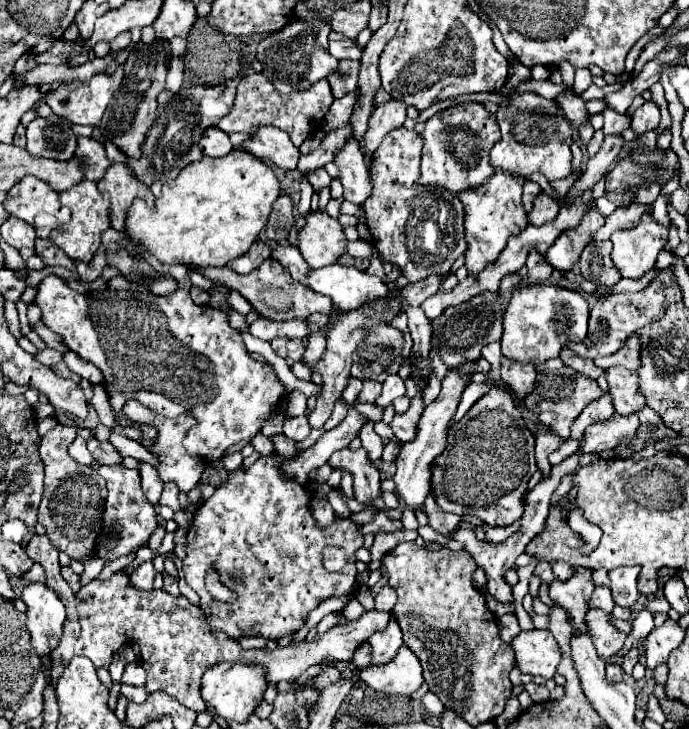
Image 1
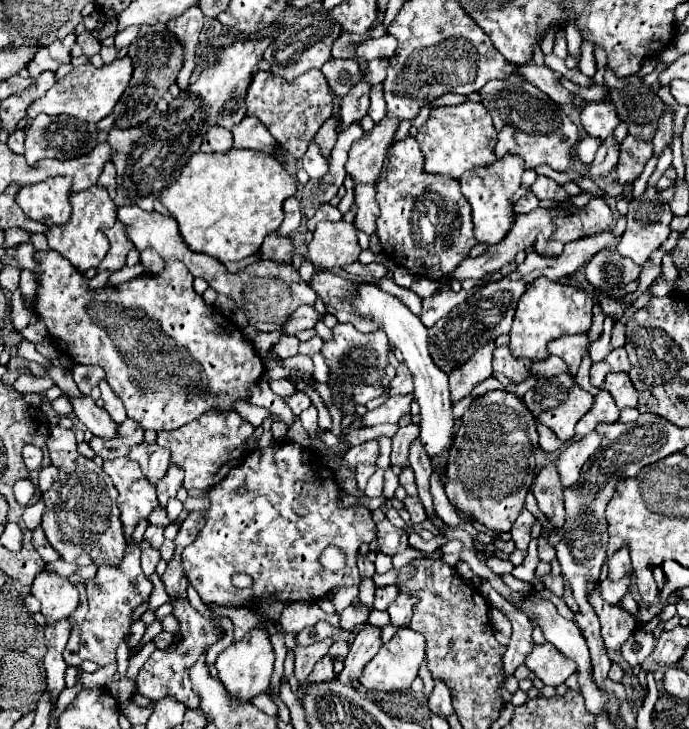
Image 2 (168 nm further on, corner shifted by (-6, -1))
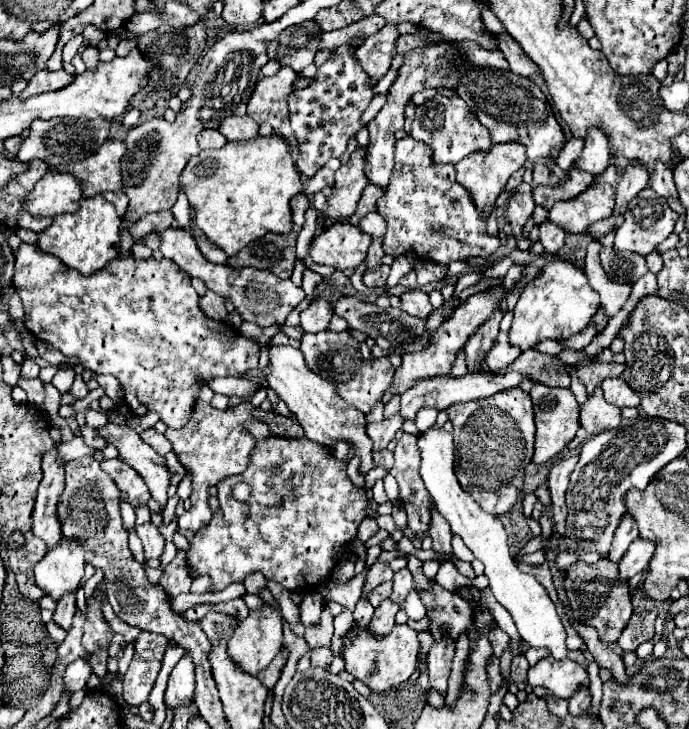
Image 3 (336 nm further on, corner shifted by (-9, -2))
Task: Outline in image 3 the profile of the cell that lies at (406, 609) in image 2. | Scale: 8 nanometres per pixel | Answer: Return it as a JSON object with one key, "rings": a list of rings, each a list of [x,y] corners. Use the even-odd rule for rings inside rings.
{"rings":[[[402,568],[402,570],[398,570],[394,574],[392,582],[394,582],[394,588],[392,588],[390,600],[392,602],[398,602],[400,606],[404,606],[404,598],[412,590],[412,574],[408,572],[408,568]]]}

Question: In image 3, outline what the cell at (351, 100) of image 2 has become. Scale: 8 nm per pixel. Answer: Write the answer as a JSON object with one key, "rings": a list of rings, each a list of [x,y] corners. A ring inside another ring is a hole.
{"rings":[[[386,24],[382,30],[368,36],[356,50],[356,58],[374,80],[380,80],[388,72],[390,60],[396,54],[398,36],[398,28],[394,24]]]}

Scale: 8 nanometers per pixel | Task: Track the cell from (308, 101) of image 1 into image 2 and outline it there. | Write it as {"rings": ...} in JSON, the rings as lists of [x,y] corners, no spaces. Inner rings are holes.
{"rings":[[[319,69],[303,73],[291,83],[273,73],[255,73],[245,95],[245,107],[247,115],[259,117],[293,159],[301,159],[319,127],[331,117],[333,95]]]}

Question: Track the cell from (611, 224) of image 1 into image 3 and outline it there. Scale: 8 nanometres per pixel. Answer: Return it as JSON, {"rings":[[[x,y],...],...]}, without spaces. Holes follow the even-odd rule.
{"rings":[[[496,286],[492,290],[486,290],[486,292],[480,292],[480,294],[474,294],[470,296],[464,304],[460,304],[450,320],[446,320],[442,326],[438,326],[438,330],[434,332],[434,338],[432,338],[432,344],[424,350],[424,352],[416,352],[416,354],[404,354],[402,356],[402,366],[396,370],[394,374],[394,382],[390,386],[390,390],[382,396],[382,402],[386,404],[394,394],[402,394],[406,392],[418,378],[434,378],[434,376],[444,376],[452,370],[454,366],[454,360],[460,352],[460,348],[466,344],[468,336],[474,332],[474,328],[480,326],[480,322],[484,322],[486,318],[492,316],[492,312],[500,306],[500,298],[504,294],[504,288],[502,286]]]}

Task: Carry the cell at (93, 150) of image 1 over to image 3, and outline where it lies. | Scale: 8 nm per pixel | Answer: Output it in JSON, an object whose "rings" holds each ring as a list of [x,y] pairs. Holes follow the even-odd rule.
{"rings":[[[106,192],[104,198],[116,208],[118,216],[124,218],[124,212],[126,212],[126,208],[128,208],[128,196],[126,196],[124,192]]]}

